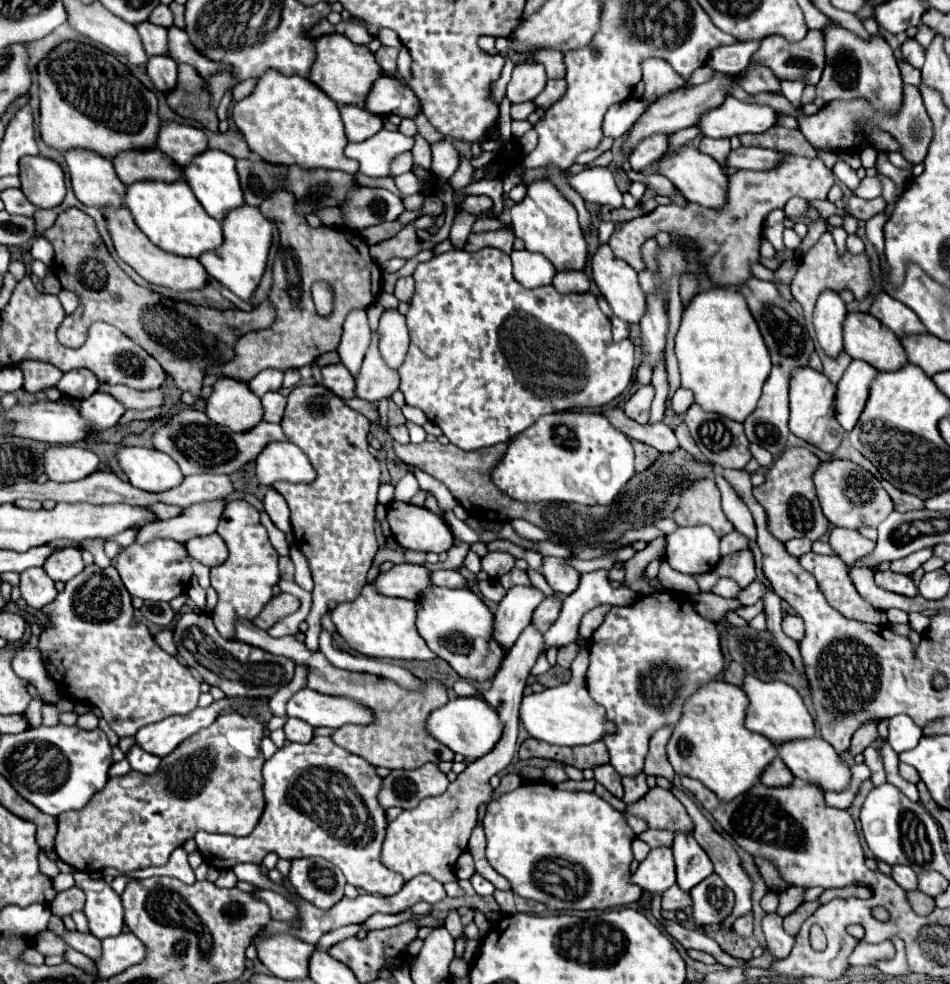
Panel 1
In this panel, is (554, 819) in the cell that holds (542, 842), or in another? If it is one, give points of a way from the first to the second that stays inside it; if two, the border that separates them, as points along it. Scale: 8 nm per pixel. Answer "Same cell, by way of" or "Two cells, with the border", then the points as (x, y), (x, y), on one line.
Same cell, by way of (537, 827)

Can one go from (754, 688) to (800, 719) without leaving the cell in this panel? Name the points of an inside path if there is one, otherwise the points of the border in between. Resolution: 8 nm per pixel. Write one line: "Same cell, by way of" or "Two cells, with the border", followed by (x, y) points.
Same cell, by way of (785, 712)

